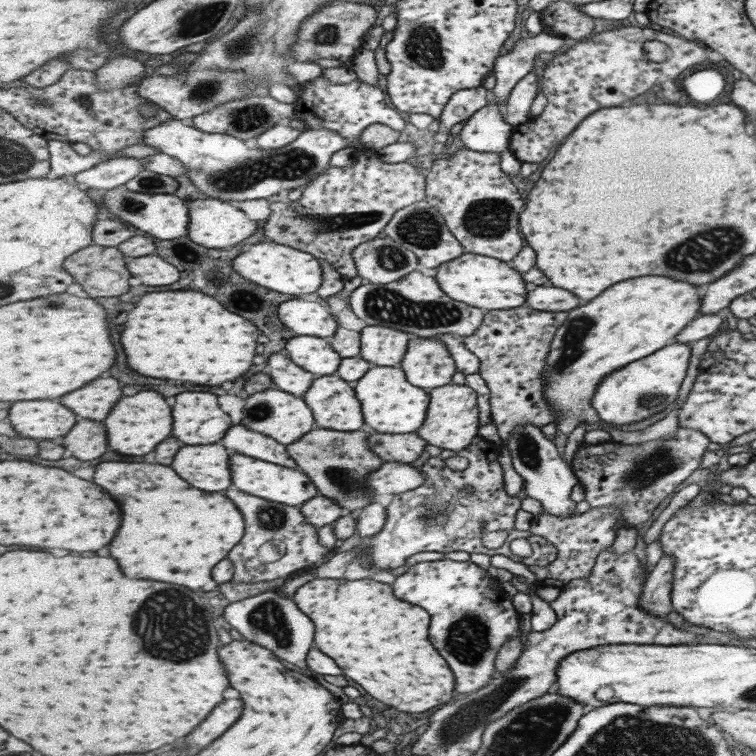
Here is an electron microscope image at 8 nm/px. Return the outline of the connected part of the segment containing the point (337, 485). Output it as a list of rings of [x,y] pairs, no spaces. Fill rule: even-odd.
[[[327,428],[313,430],[307,434],[299,444],[287,446],[291,448],[291,456],[295,456],[297,464],[313,478],[315,484],[319,484],[323,496],[333,498],[343,508],[349,510],[359,510],[374,502],[369,500],[367,492],[367,478],[371,472],[377,472],[385,464],[385,459],[379,457],[369,446],[369,434],[359,430],[359,432],[335,432]]]

